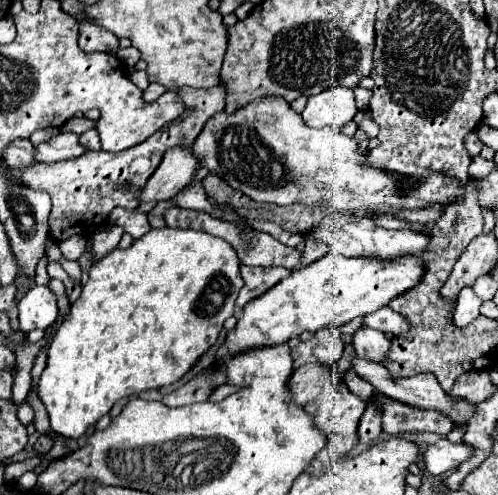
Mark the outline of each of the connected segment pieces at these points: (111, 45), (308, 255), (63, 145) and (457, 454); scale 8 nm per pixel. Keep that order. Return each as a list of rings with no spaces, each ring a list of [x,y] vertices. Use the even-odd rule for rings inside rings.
[[[80,22],[79,24],[79,38],[78,44],[84,52],[106,52],[106,54],[116,54],[120,44],[118,44],[118,38],[104,30],[104,28],[98,28],[90,22]]]
[[[308,240],[308,242],[306,242],[306,248],[304,248],[304,254],[302,254],[302,258],[300,258],[300,262],[302,262],[302,266],[312,264],[312,262],[316,262],[318,258],[322,258],[326,252],[328,252],[328,248],[324,246],[324,242]]]
[[[60,132],[34,148],[34,160],[36,162],[60,162],[60,160],[78,158],[84,152],[86,148],[78,142],[78,134]]]
[[[442,438],[440,442],[428,446],[426,452],[422,454],[424,472],[430,474],[432,478],[442,476],[448,470],[454,470],[456,466],[460,466],[470,456],[470,452],[472,452],[472,448],[466,446],[464,442],[452,444],[446,438]]]

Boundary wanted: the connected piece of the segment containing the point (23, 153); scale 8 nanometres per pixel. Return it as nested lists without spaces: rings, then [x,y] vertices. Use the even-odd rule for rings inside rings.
[[[14,140],[4,152],[2,152],[2,160],[12,166],[12,168],[20,168],[20,166],[32,166],[32,142],[30,140]]]

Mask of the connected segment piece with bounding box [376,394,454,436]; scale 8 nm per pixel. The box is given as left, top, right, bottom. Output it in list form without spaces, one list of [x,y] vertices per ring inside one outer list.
[[[378,394],[376,400],[382,404],[382,412],[384,412],[382,426],[384,426],[384,432],[388,434],[434,432],[434,434],[446,436],[454,428],[454,422],[436,410],[416,410],[400,402],[394,402],[382,394]]]

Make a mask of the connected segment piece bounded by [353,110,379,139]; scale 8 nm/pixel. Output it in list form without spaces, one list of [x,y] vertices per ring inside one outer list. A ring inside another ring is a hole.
[[[358,110],[353,120],[371,139],[377,137],[379,133],[379,126],[376,124],[376,122],[374,122],[374,120],[372,120],[369,113],[370,112],[368,110]]]

